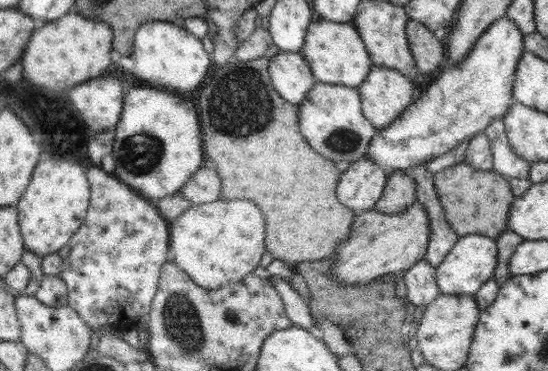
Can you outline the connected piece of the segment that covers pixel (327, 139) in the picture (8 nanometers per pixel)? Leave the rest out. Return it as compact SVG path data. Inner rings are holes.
M315 80L305 100L298 104L299 130L313 150L335 162L353 163L364 158L367 147L379 128L373 126L362 111L356 87L333 85Z

